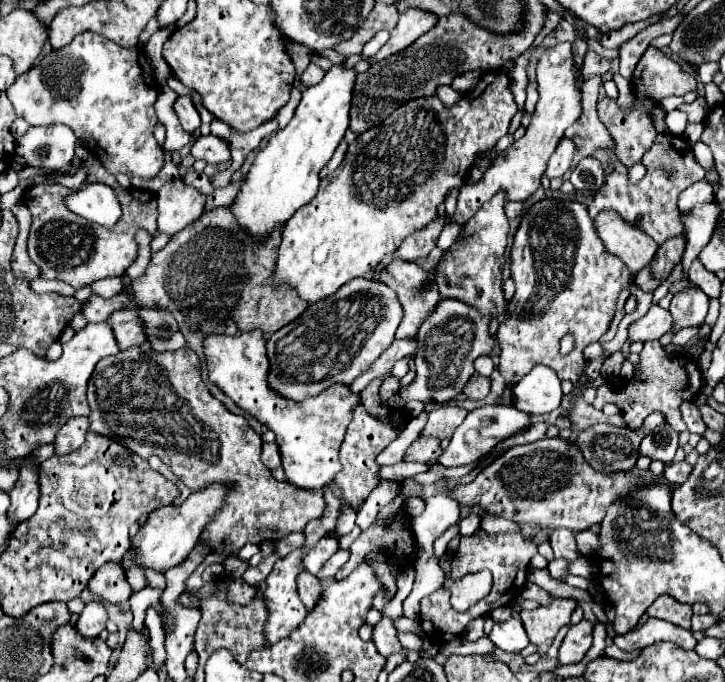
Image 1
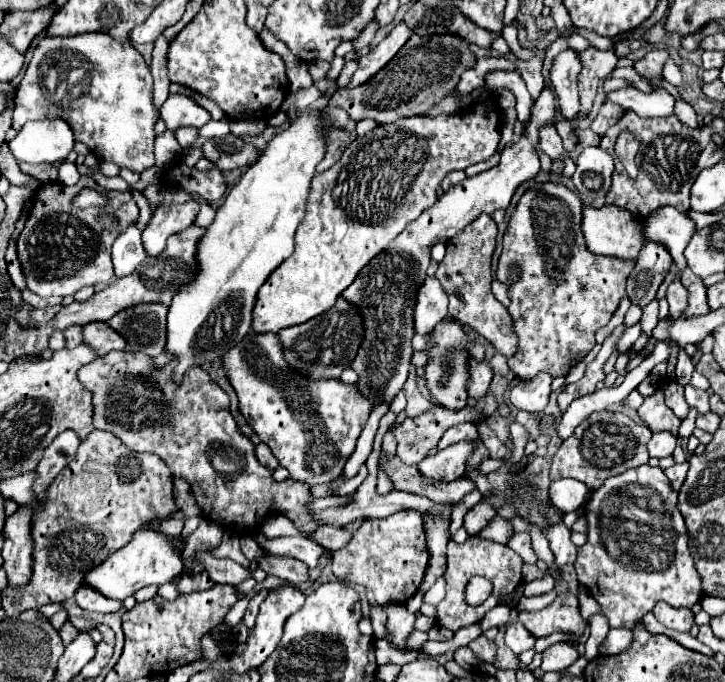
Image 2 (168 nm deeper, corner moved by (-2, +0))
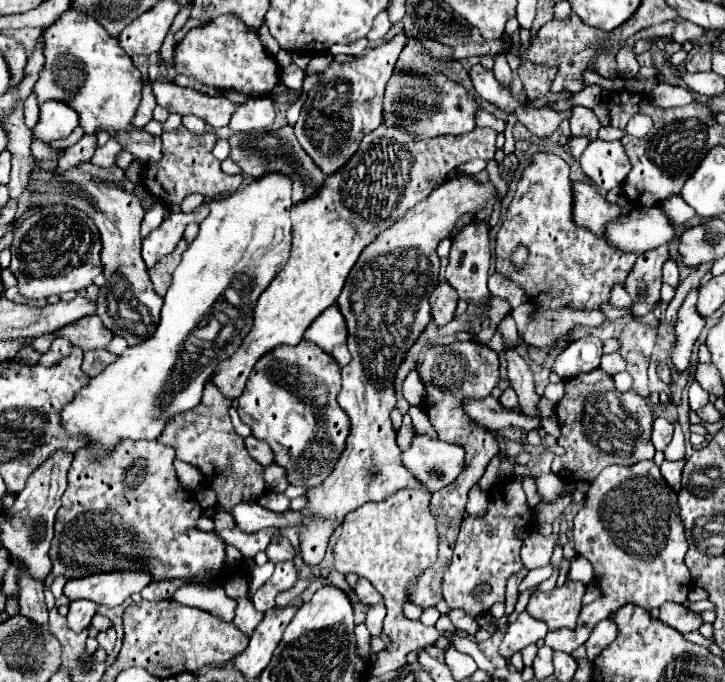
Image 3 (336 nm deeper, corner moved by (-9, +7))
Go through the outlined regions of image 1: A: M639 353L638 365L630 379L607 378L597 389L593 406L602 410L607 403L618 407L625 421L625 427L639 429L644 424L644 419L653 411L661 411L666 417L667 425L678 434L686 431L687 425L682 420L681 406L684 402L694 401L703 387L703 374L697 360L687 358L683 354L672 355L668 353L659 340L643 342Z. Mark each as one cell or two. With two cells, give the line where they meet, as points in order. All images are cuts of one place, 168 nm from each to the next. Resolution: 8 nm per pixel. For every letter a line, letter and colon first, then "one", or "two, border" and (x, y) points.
A: one

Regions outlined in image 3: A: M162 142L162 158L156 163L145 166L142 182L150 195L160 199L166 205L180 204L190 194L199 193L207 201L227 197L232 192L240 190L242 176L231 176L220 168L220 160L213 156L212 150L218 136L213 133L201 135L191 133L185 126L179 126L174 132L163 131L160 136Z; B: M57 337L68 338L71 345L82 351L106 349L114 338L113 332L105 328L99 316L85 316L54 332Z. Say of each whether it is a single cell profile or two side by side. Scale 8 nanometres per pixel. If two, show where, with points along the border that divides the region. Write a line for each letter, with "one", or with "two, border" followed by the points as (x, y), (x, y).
A: one
B: one

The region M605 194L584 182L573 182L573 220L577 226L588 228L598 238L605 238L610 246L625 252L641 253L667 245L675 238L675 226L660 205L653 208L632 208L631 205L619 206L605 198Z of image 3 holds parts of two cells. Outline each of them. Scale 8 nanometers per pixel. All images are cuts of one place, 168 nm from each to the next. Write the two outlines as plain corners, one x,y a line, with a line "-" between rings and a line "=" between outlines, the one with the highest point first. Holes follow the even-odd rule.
573,182
573,220
577,226
588,228
598,238
604,238
606,225
620,216
628,216
632,206
612,204
605,194
584,182
=
660,205
634,207
628,216
620,216
606,225
604,238
610,246
625,252
641,253
667,245
675,238
675,226

